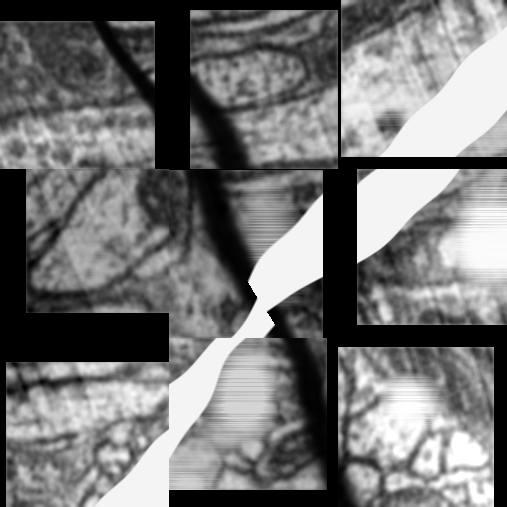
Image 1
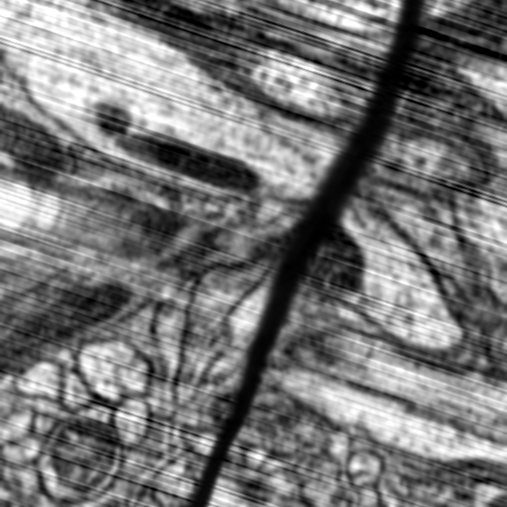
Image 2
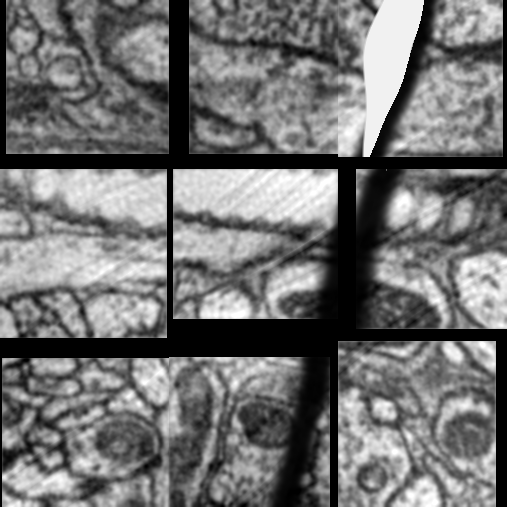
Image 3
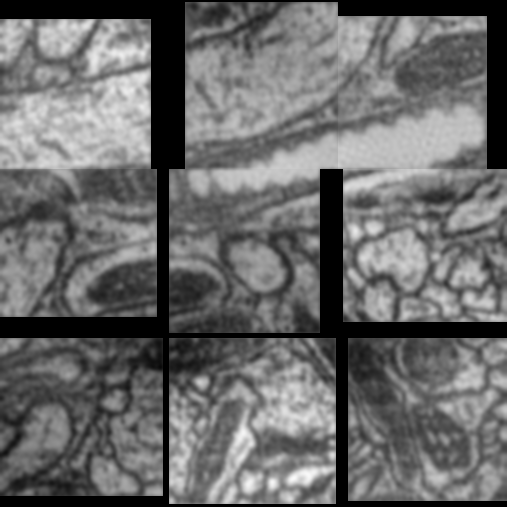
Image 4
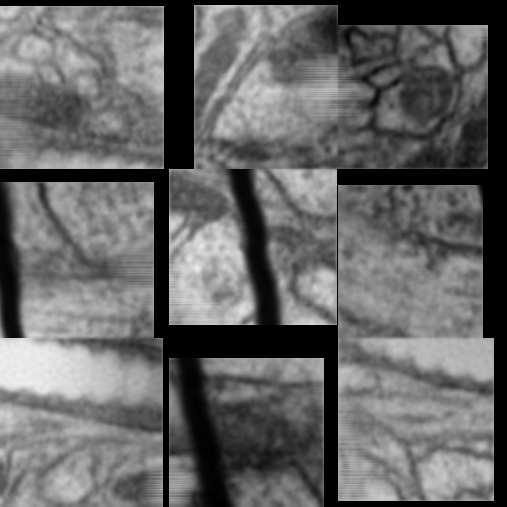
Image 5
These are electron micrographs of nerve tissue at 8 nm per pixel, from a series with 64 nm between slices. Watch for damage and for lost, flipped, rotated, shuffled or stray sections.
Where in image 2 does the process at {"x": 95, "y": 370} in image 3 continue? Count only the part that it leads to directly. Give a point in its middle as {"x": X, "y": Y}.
{"x": 45, "y": 425}

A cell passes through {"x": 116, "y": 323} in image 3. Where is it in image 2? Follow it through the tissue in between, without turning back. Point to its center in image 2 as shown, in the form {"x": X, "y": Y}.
{"x": 110, "y": 369}

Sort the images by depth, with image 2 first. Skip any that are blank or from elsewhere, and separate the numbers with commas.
2, 1, 4, 5, 3

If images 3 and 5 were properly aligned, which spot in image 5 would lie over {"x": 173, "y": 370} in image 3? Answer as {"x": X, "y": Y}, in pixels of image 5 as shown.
{"x": 213, "y": 11}

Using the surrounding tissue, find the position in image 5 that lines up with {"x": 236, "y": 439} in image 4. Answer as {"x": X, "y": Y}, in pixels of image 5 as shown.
{"x": 332, "y": 137}

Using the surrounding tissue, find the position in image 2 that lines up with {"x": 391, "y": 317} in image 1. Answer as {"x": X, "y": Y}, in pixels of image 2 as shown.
{"x": 156, "y": 297}

